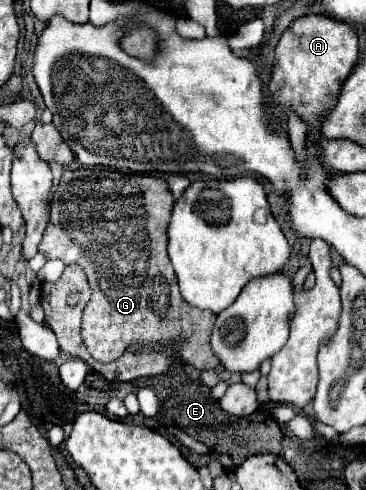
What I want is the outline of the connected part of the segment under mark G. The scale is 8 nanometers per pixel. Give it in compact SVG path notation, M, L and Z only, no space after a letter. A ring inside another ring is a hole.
M81 167L75 171L67 169L53 193L49 203L51 215L39 243L39 253L47 259L61 259L63 263L77 263L83 267L91 287L91 299L83 309L81 337L87 351L97 361L119 359L131 343L161 343L175 345L181 357L197 369L219 367L219 357L209 345L217 315L211 311L199 311L183 301L177 277L167 257L165 229L173 203L175 199L165 179L107 171L101 167Z

